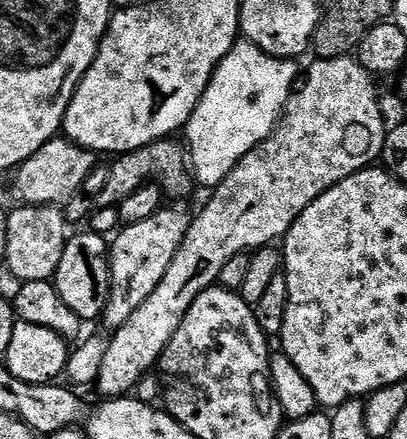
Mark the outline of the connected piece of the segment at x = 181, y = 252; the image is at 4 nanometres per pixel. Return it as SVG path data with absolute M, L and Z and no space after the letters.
M354 55L324 57L311 62L290 92L273 135L248 151L248 155L244 155L244 159L240 159L234 170L207 196L210 198L207 199L206 206L191 220L188 235L184 235L184 243L180 243L176 259L168 263L168 271L164 271L164 279L160 279L156 291L152 291L152 295L148 295L148 299L144 299L136 311L132 311L132 315L128 315L121 327L113 330L96 382L96 389L102 392L103 398L124 397L137 390L144 375L157 366L164 347L168 347L172 335L176 335L176 327L184 323L184 315L188 307L196 303L196 295L217 282L220 270L224 268L224 263L228 263L228 259L232 259L232 255L257 251L274 243L277 237L278 240L285 238L286 232L296 223L299 215L317 197L324 195L324 191L352 174L373 166L381 158L388 124L382 118L382 109L378 106L375 78Z

